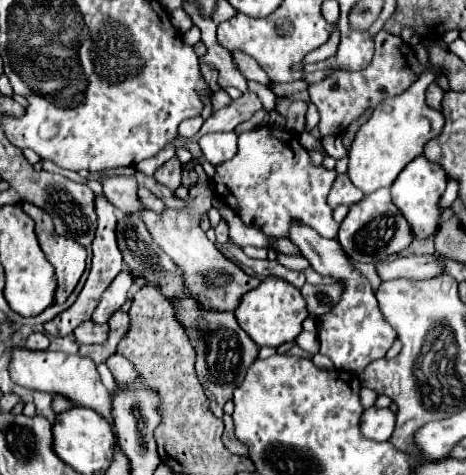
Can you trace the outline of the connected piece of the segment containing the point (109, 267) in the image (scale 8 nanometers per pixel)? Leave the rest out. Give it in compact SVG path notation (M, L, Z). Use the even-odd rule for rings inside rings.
M97 197L95 201L95 207L97 207L97 217L99 217L99 227L97 227L97 235L93 239L93 261L91 261L91 271L89 271L89 277L85 281L85 287L81 289L77 301L65 309L63 313L59 313L55 319L47 321L43 325L45 333L53 335L53 337L65 337L67 333L73 333L73 329L77 325L81 325L83 321L91 319L91 313L95 311L95 305L99 303L99 297L103 295L103 291L111 285L113 277L123 269L123 257L119 253L119 247L117 247L117 241L115 241L115 225L117 225L117 217L115 217L115 207L105 199L105 197Z

